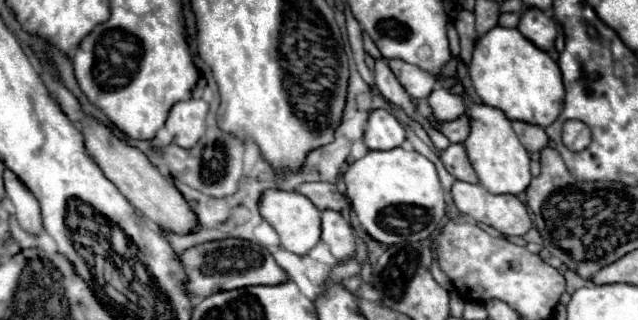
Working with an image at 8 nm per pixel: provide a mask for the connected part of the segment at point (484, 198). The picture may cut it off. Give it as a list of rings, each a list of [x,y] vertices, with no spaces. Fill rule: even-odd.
[[[455,181],[453,201],[463,215],[505,235],[525,235],[533,223],[527,207],[515,195],[493,195],[481,185]]]

